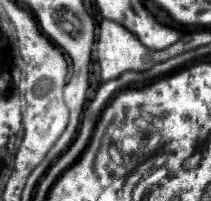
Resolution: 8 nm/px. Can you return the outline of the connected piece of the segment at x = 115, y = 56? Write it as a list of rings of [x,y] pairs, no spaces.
[[[102,20],[99,27],[96,54],[102,68],[102,80],[112,80],[126,70],[142,72],[152,68],[154,60],[150,50],[140,44],[136,36],[126,36],[128,28],[114,20]]]

